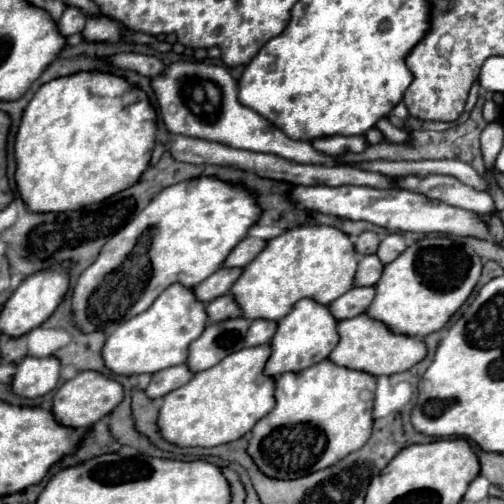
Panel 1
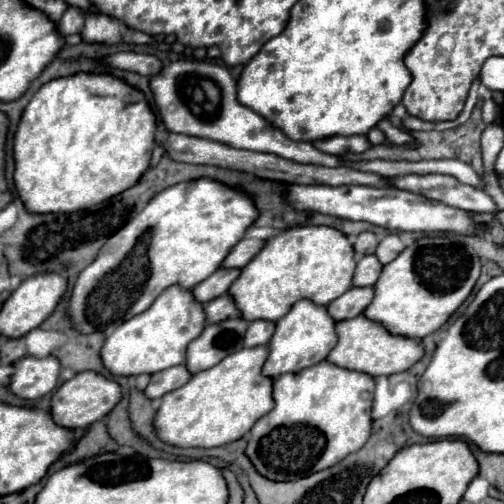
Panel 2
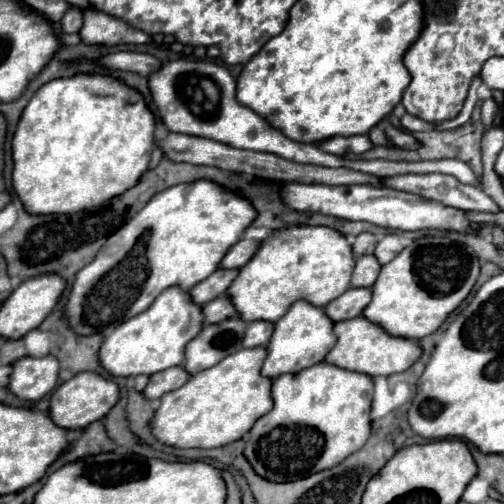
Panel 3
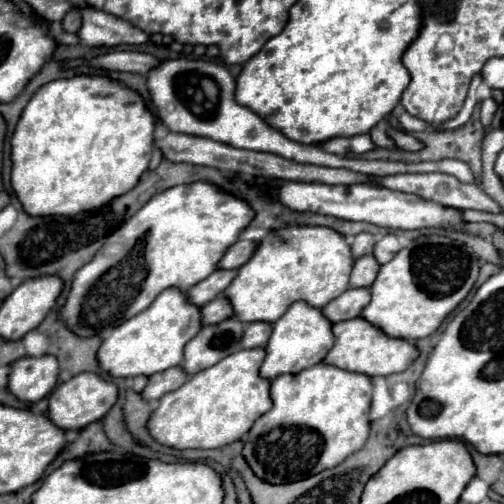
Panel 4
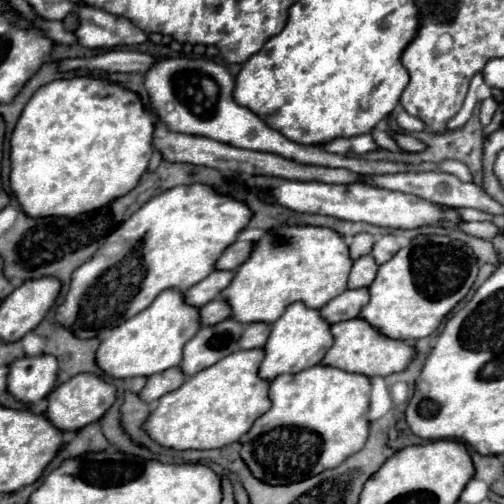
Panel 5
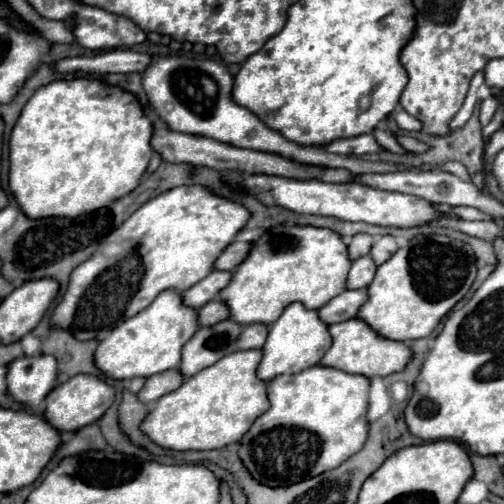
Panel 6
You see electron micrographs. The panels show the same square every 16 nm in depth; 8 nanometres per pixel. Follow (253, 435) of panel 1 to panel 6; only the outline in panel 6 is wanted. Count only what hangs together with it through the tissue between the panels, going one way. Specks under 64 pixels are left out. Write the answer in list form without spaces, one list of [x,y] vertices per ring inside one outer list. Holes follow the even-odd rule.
[[[312,366],[292,376],[276,376],[276,380],[268,382],[270,410],[264,412],[240,440],[242,448],[238,454],[244,466],[256,480],[268,486],[294,484],[318,476],[320,472],[338,468],[344,460],[348,460],[348,456],[356,454],[368,438],[368,392],[370,380],[366,376],[348,374],[328,366]]]

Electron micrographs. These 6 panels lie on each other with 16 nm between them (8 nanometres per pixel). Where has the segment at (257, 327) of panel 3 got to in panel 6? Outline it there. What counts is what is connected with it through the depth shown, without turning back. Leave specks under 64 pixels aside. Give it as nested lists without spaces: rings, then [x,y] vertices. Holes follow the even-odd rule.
[[[248,324],[248,328],[244,328],[244,332],[240,334],[238,348],[240,350],[262,348],[266,338],[268,338],[268,326],[266,324]]]

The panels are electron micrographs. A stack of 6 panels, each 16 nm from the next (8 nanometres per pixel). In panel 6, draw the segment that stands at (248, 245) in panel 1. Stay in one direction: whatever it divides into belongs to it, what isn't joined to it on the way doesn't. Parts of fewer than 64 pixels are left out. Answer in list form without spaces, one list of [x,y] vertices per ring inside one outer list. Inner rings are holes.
[[[232,242],[222,256],[216,260],[214,268],[216,270],[234,270],[238,264],[242,264],[246,260],[250,252],[250,242]]]

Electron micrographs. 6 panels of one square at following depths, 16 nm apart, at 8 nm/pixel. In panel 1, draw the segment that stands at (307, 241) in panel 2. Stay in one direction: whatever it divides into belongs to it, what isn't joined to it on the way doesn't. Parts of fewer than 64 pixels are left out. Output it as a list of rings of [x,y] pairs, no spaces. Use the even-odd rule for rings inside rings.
[[[298,226],[268,242],[252,264],[244,268],[244,274],[232,286],[232,294],[244,310],[244,318],[280,320],[302,298],[330,304],[346,294],[354,286],[356,264],[358,252],[342,230],[334,226]]]

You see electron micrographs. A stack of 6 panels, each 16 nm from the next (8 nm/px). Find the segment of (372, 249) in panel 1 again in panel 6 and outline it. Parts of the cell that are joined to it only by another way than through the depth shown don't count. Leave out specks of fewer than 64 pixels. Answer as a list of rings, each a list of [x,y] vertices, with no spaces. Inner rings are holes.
[[[356,234],[350,240],[350,244],[348,244],[348,256],[350,256],[350,260],[366,256],[370,252],[370,248],[372,248],[372,242],[374,242],[374,238],[370,234]]]

